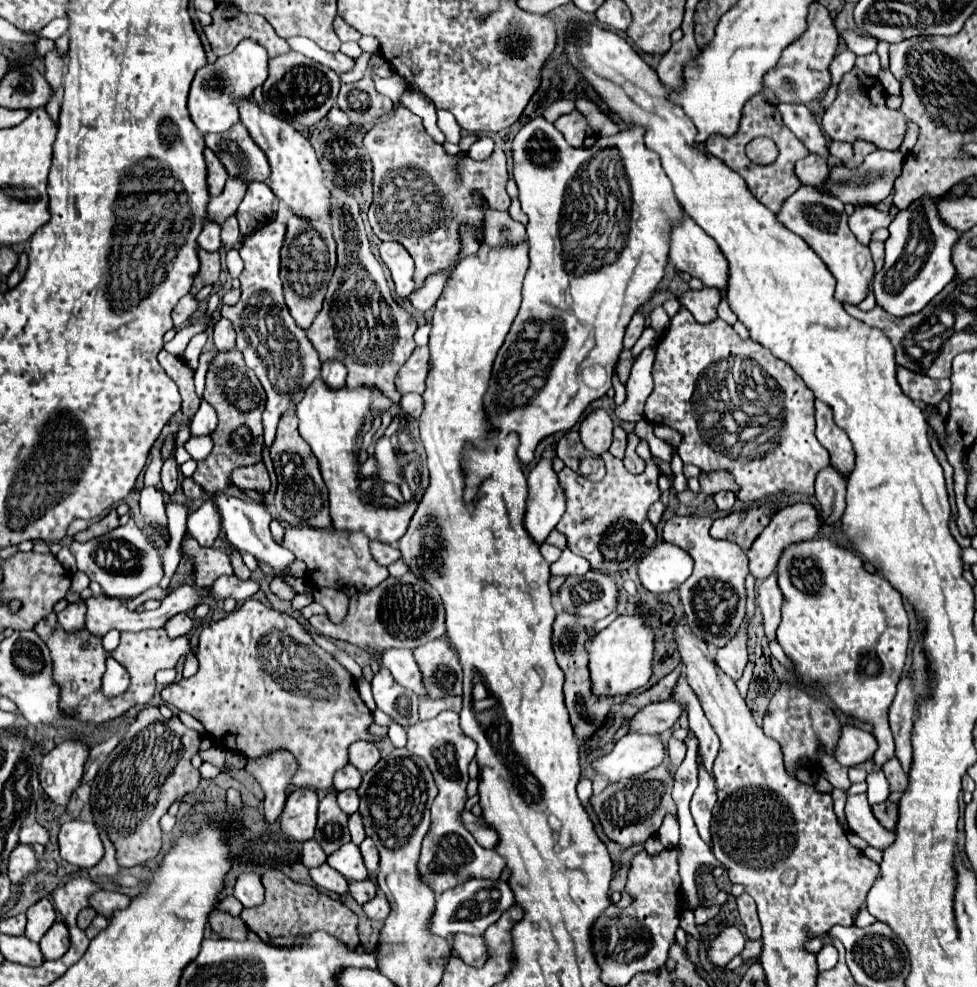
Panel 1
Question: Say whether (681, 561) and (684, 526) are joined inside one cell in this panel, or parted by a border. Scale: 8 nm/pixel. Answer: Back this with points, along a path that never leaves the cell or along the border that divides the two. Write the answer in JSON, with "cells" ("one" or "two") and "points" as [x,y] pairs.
{"cells":"two","points":[[662,541],[679,546],[679,548],[688,552],[694,560],[693,573],[678,587],[678,591]]}

